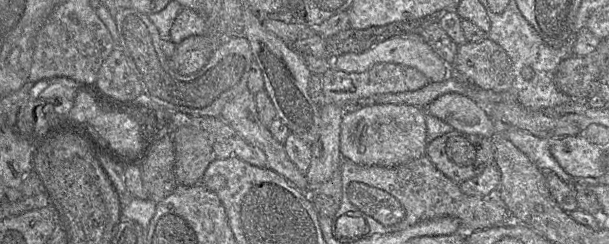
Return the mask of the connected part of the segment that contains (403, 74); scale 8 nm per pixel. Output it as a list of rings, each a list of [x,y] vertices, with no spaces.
[[[390,62],[376,64],[363,73],[346,73],[331,67],[322,75],[325,104],[337,105],[345,111],[349,108],[348,106],[357,105],[357,102],[368,97],[416,91],[429,83],[428,78],[417,69]]]

